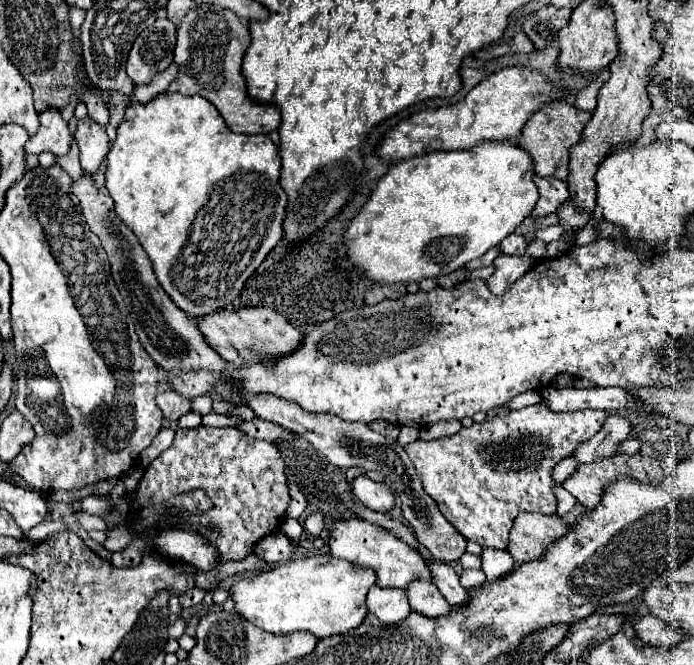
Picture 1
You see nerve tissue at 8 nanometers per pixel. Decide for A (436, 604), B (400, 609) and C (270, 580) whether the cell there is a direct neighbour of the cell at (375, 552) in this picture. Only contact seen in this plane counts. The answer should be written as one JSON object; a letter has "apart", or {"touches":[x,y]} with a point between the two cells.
{"A":{"touches":[417,579]},"B":{"touches":[389,587]},"C":{"touches":[357,565]}}

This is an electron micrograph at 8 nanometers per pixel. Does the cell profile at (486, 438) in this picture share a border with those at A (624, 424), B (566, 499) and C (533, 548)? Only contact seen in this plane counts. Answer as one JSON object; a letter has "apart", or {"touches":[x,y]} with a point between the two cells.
{"A":{"touches":[593,436]},"B":{"touches":[556,499]},"C":{"touches":[518,515]}}

